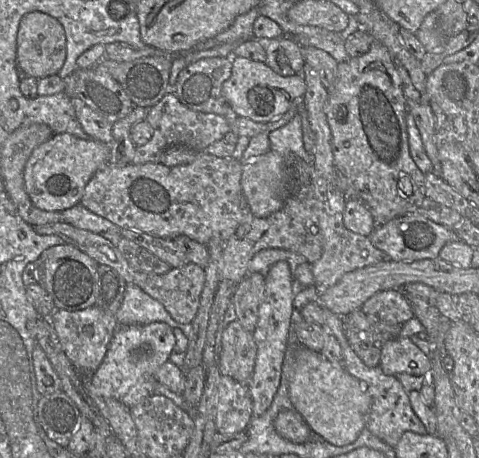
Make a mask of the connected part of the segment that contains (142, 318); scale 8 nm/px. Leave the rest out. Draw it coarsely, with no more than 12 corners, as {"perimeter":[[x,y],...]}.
{"perimeter":[[132,284],[115,317],[123,325],[163,322],[189,339],[160,302]]}

